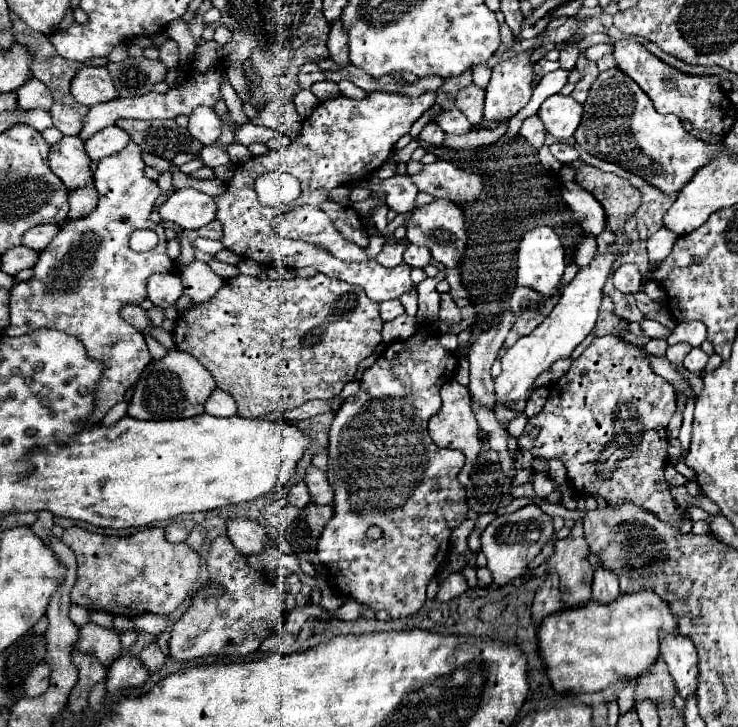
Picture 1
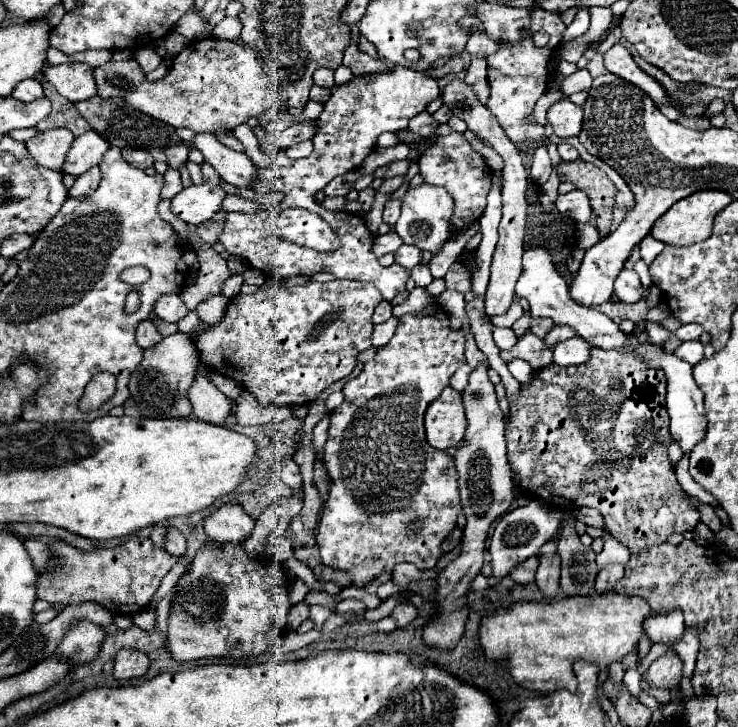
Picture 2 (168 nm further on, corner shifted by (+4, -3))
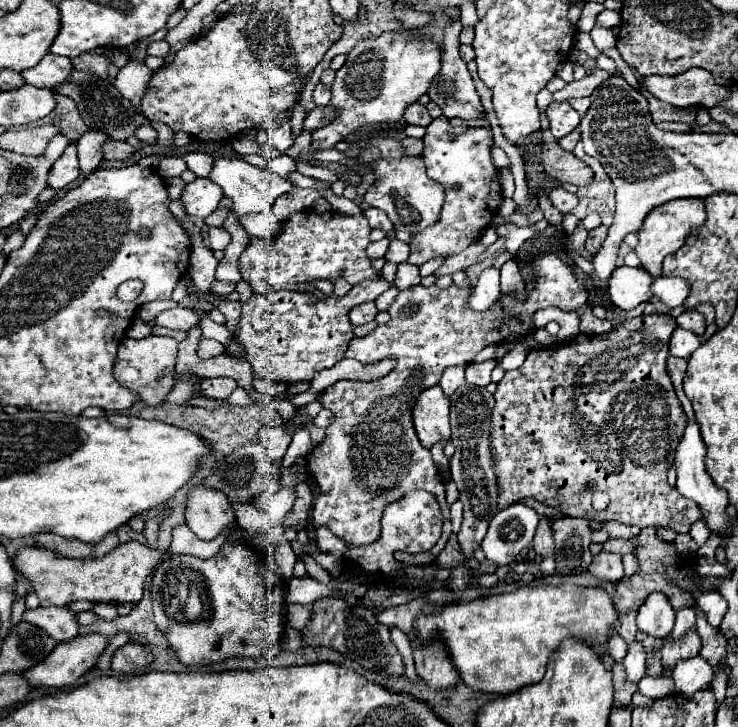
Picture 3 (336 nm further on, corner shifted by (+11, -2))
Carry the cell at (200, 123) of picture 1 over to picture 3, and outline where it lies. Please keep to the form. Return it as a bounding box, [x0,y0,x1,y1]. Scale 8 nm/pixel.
[210,158,294,222]

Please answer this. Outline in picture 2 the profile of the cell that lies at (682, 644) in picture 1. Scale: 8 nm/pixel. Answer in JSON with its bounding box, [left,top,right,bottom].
[645,609,685,651]

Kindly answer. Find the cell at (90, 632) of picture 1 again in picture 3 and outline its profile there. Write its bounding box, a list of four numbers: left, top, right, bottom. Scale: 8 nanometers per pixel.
[24,606,80,642]

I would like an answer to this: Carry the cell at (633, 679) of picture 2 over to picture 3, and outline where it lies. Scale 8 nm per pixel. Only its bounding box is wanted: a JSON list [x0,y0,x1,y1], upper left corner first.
[623,642,646,683]

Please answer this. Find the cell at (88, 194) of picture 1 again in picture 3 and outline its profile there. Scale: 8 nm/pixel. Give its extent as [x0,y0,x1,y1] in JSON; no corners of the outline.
[76,130,108,176]

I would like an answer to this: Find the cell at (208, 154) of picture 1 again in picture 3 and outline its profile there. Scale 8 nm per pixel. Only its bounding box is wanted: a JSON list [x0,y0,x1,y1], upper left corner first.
[182,178,222,218]

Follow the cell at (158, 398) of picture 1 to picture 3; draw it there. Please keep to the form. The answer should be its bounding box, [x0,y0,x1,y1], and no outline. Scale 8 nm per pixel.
[114,336,178,406]

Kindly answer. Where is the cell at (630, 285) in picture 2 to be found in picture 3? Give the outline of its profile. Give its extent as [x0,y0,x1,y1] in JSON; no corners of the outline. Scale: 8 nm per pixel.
[610,266,654,310]

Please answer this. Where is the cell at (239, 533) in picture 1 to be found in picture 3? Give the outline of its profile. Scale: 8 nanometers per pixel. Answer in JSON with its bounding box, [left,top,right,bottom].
[186,484,234,540]

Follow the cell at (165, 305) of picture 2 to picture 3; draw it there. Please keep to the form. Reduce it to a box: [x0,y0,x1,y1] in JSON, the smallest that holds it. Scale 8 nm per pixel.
[156,308,200,330]

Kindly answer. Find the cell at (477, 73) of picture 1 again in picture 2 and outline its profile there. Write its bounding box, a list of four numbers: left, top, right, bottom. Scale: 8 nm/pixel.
[465,29,497,59]

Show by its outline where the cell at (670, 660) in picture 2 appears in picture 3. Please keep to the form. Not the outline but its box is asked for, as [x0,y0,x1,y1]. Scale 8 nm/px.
[662,630,700,668]

